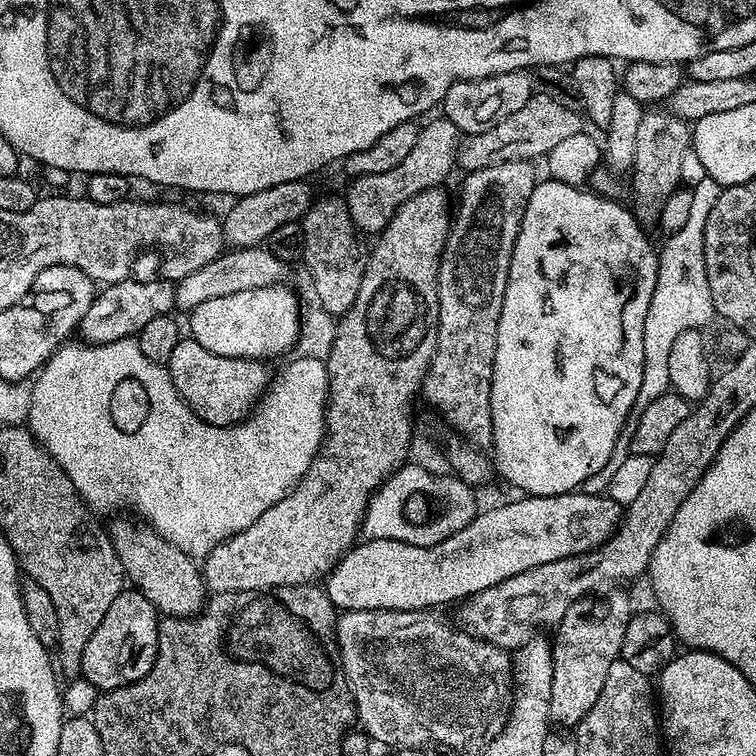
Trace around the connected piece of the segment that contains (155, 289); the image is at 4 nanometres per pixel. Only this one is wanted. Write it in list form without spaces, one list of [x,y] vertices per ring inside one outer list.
[[[129,278],[101,287],[92,301],[90,310],[80,319],[78,336],[86,344],[118,342],[122,338],[136,337],[150,322],[159,316],[167,316],[176,308],[176,284],[163,278],[156,280],[136,280]]]

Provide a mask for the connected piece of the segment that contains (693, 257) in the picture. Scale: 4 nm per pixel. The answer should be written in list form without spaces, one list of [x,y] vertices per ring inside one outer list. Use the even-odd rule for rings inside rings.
[[[704,176],[702,180],[691,187],[691,202],[689,217],[682,226],[682,230],[669,233],[664,244],[658,250],[658,278],[655,280],[654,294],[651,296],[650,310],[646,314],[646,322],[643,324],[643,354],[644,370],[642,386],[638,390],[638,398],[635,399],[637,411],[646,409],[660,395],[669,391],[670,380],[668,374],[668,355],[672,349],[672,342],[676,337],[690,329],[705,329],[706,324],[715,317],[713,299],[710,298],[709,282],[705,272],[705,226],[707,215],[710,214],[711,207],[718,202],[723,185],[714,182],[709,176]]]

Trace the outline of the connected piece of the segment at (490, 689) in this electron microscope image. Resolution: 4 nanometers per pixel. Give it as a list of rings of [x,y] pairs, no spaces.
[[[358,609],[356,611],[341,611],[334,620],[334,639],[338,649],[340,666],[344,670],[344,678],[348,682],[348,690],[352,693],[352,700],[356,704],[356,720],[359,727],[367,733],[369,739],[377,745],[389,744],[393,750],[401,748],[419,748],[427,750],[431,744],[437,744],[440,748],[449,748],[452,752],[476,752],[483,753],[498,734],[504,732],[508,716],[512,713],[512,701],[514,699],[514,685],[512,682],[513,657],[509,649],[499,648],[490,642],[480,640],[477,636],[471,636],[463,628],[435,616],[435,611],[421,612],[396,612],[390,609]]]

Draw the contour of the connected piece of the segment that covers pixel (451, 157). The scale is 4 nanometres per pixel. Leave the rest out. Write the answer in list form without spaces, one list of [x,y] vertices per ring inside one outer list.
[[[437,118],[419,129],[414,150],[392,170],[373,176],[358,177],[351,181],[346,195],[346,203],[352,221],[361,233],[379,233],[394,218],[394,214],[410,198],[422,194],[424,190],[439,188],[444,179],[457,167],[456,152],[460,149],[462,134],[454,122]]]

